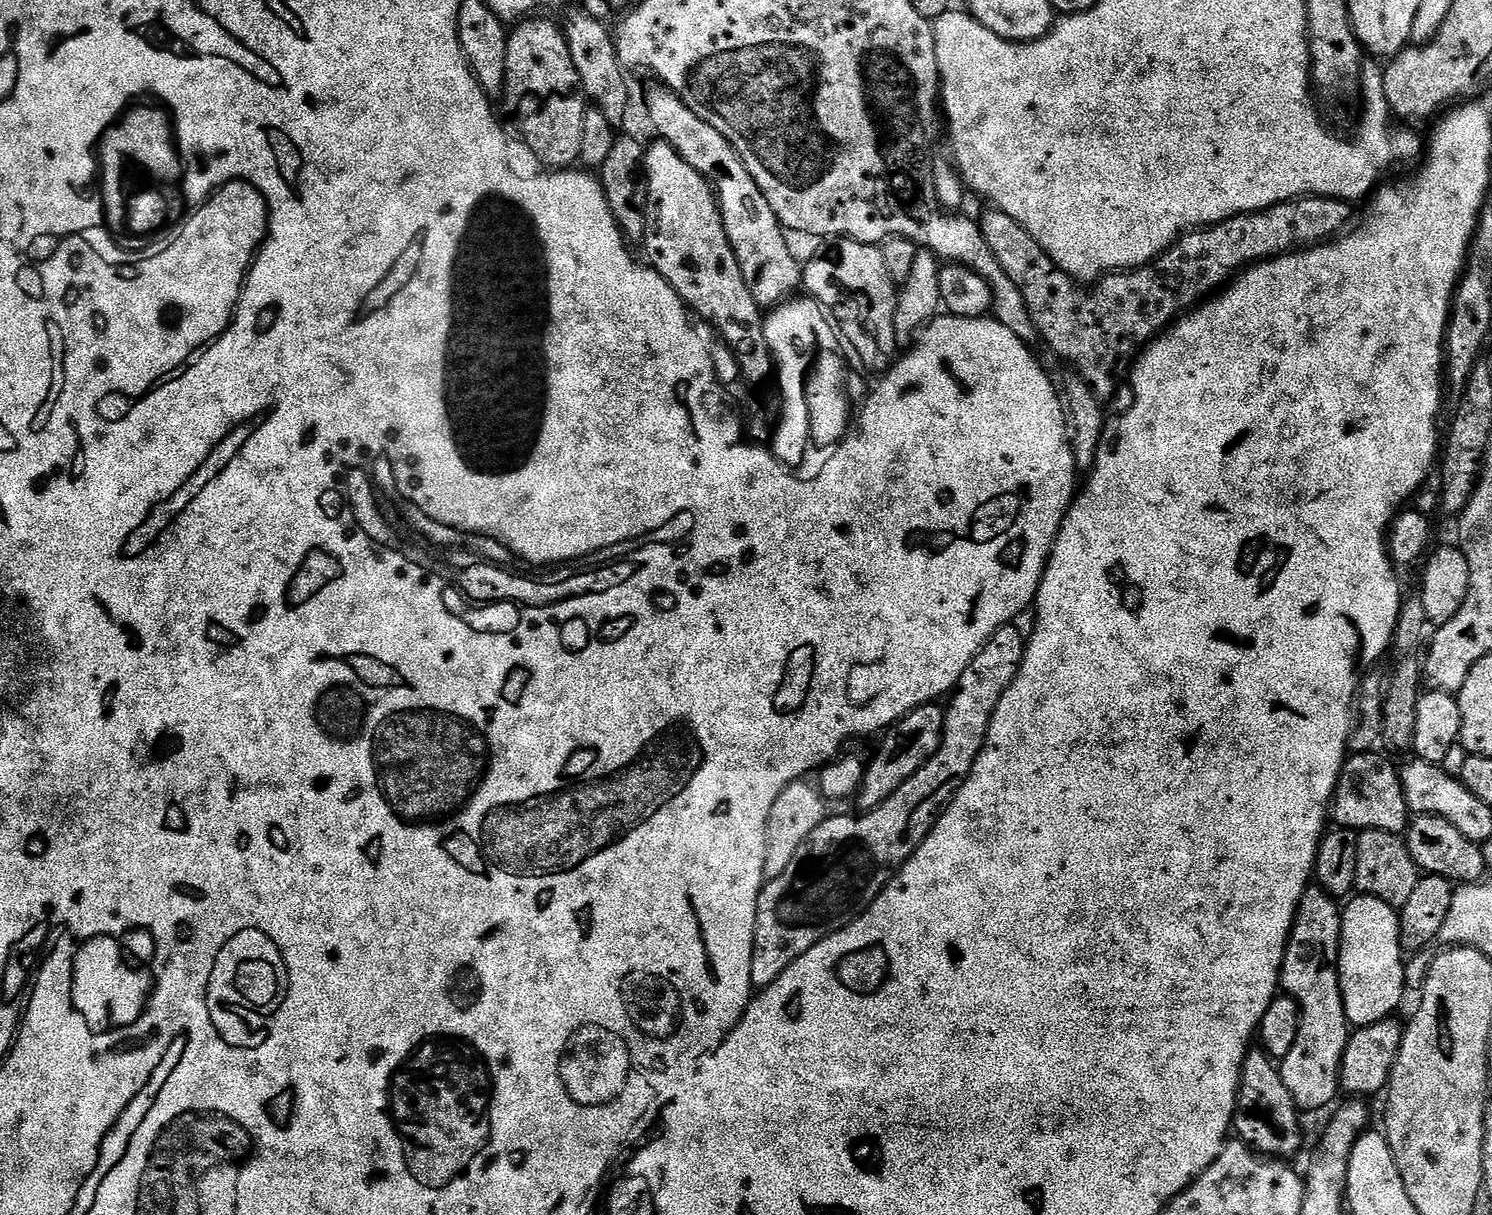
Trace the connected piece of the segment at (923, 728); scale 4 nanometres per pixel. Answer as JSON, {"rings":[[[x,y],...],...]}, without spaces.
{"rings":[[[939,703],[923,704],[910,714],[906,714],[899,722],[883,733],[884,741],[880,744],[876,756],[867,763],[863,782],[854,798],[858,802],[859,811],[876,809],[893,796],[894,792],[917,773],[938,750],[944,733],[945,709]]]}

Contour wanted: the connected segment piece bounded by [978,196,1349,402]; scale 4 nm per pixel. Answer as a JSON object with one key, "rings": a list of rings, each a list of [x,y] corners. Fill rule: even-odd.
{"rings":[[[1301,196],[1299,200],[1287,200],[1261,212],[1247,212],[1245,216],[1235,216],[1220,224],[1212,224],[1209,228],[1183,233],[1168,251],[1149,264],[1103,277],[1095,285],[1096,292],[1089,296],[1084,289],[1087,287],[1078,286],[1077,281],[1067,276],[1044,253],[1042,246],[1034,242],[1032,235],[1005,212],[991,210],[984,217],[979,217],[978,223],[986,238],[986,246],[991,250],[992,256],[998,258],[998,266],[1002,266],[1002,270],[1006,270],[1006,278],[1010,278],[1010,282],[1022,290],[1022,298],[1030,310],[1030,318],[1039,339],[1044,339],[1052,347],[1054,355],[1073,364],[1078,376],[1092,388],[1097,399],[1107,402],[1116,392],[1116,375],[1120,368],[1127,369],[1133,363],[1141,346],[1147,345],[1189,310],[1209,299],[1217,290],[1223,289],[1233,274],[1259,264],[1261,260],[1272,260],[1275,256],[1285,255],[1293,251],[1294,246],[1315,246],[1343,233],[1346,228],[1344,223],[1348,220],[1348,208],[1349,205],[1343,200],[1331,200],[1325,196]]]}

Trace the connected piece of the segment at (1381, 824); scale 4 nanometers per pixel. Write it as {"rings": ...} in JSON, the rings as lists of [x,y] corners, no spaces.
{"rings":[[[1373,750],[1371,752],[1358,752],[1349,755],[1344,762],[1344,769],[1340,772],[1340,780],[1336,783],[1336,795],[1332,797],[1330,805],[1330,820],[1333,825],[1342,828],[1351,828],[1353,830],[1367,830],[1369,828],[1377,828],[1383,832],[1394,832],[1397,834],[1403,833],[1407,829],[1410,823],[1410,813],[1408,810],[1408,803],[1404,797],[1404,791],[1402,790],[1402,782],[1400,780],[1400,768],[1397,765],[1392,765],[1390,761],[1384,756],[1379,756],[1379,751]]]}

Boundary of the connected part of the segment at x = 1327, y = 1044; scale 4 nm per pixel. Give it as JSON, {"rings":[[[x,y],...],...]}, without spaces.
{"rings":[[[1309,887],[1296,911],[1296,921],[1288,936],[1288,949],[1280,967],[1280,988],[1288,991],[1287,995],[1294,1001],[1298,1023],[1296,1036],[1287,1045],[1288,1053],[1284,1061],[1279,1061],[1278,1067],[1286,1090],[1290,1090],[1297,1106],[1305,1109],[1326,1107],[1336,1092],[1341,1091],[1340,1063],[1350,1035],[1340,989],[1341,915],[1341,905],[1323,888]]]}

